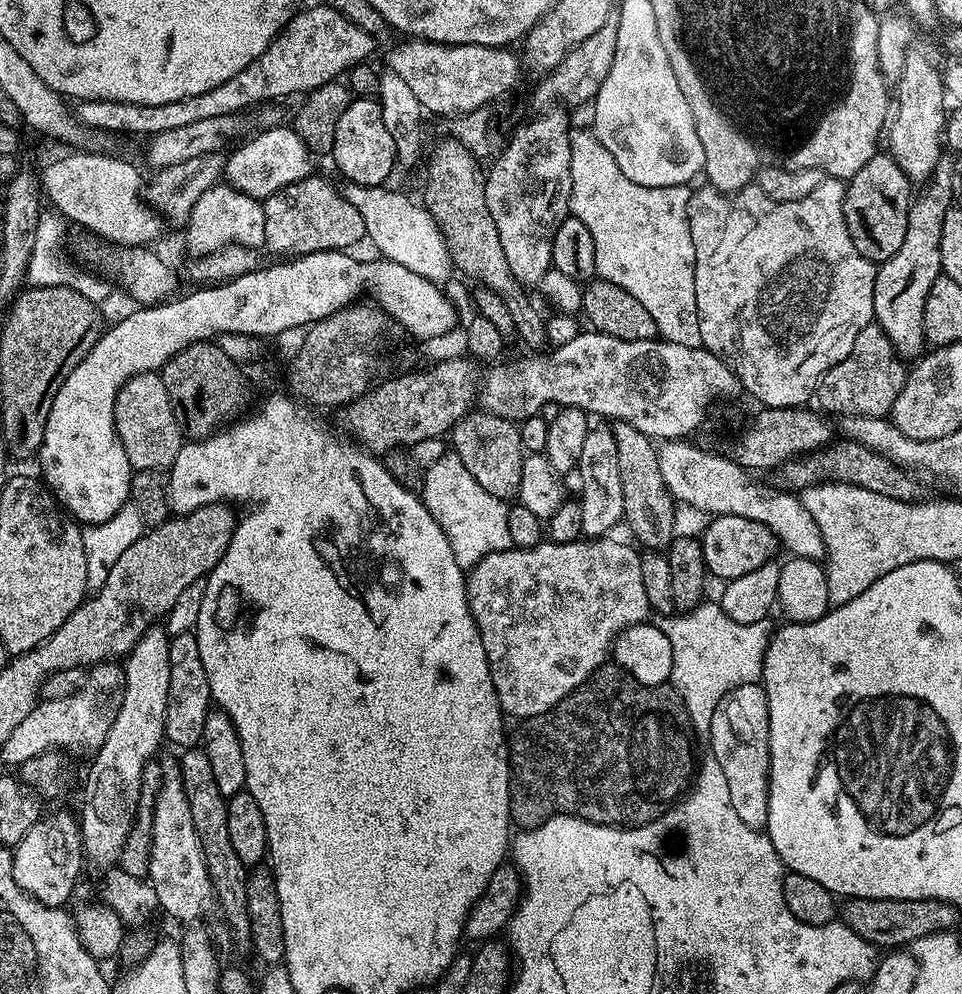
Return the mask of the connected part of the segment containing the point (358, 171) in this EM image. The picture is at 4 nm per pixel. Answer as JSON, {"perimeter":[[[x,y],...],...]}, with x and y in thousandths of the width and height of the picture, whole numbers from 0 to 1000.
{"perimeter":[[[370,99],[360,107],[360,111],[351,120],[347,136],[346,151],[343,161],[363,185],[393,188],[404,184],[403,176],[413,168],[410,143],[401,132],[401,123],[397,120],[395,102],[391,99]]]}

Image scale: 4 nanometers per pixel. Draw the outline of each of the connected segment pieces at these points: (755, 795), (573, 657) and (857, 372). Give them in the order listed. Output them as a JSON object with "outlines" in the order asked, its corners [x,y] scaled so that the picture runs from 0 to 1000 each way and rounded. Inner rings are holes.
{"outlines":[[[[793,687],[772,688],[759,694],[746,706],[746,714],[742,714],[742,722],[738,726],[735,743],[740,743],[739,764],[751,771],[755,779],[755,791],[759,791],[759,809],[767,818],[767,823],[781,833],[797,834],[798,831],[798,776],[800,775],[800,718],[798,703],[794,697]]],[[[604,541],[591,547],[575,547],[562,545],[557,551],[530,550],[525,555],[505,557],[505,561],[498,563],[485,576],[486,585],[486,609],[491,611],[491,620],[501,642],[501,650],[505,650],[505,662],[509,670],[509,682],[514,686],[514,694],[518,698],[520,713],[529,721],[548,722],[558,720],[564,716],[571,716],[577,708],[584,706],[601,690],[611,685],[617,674],[622,674],[633,663],[636,650],[640,647],[640,641],[649,633],[668,628],[675,623],[676,613],[672,602],[672,593],[667,587],[666,556],[656,546],[648,547],[637,541]]],[[[907,324],[892,335],[892,340],[888,340],[884,356],[879,356],[875,364],[871,364],[852,381],[852,385],[848,387],[846,402],[853,406],[851,409],[858,415],[869,421],[884,416],[922,420],[933,396],[938,396],[938,388],[944,376],[945,371],[929,352],[925,340],[921,340],[919,333]]]]}

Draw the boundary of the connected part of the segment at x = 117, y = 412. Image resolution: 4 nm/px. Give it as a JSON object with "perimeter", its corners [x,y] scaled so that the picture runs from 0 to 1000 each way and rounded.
{"perimeter":[[[147,372],[123,392],[119,404],[119,429],[138,472],[148,475],[178,472],[189,446],[189,432],[181,421],[177,396],[173,396],[173,388],[161,373]]]}

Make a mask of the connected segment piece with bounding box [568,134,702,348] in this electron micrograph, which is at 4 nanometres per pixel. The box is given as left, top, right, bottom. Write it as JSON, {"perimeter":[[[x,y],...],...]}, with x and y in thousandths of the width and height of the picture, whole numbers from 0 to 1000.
{"perimeter":[[[617,135],[605,142],[603,149],[601,145],[601,152],[596,151],[593,155],[593,175],[595,194],[590,212],[605,223],[605,227],[609,227],[609,231],[613,231],[613,239],[617,239],[620,278],[638,284],[638,288],[647,288],[651,296],[663,300],[663,304],[672,308],[672,316],[680,320],[683,335],[689,341],[705,344],[705,348],[729,349],[730,331],[726,328],[721,296],[721,239],[717,237],[715,222],[715,204],[720,190],[714,185],[673,189],[663,187],[663,183],[655,183],[655,179],[642,171],[642,163],[638,163],[634,151],[630,151]]]}

